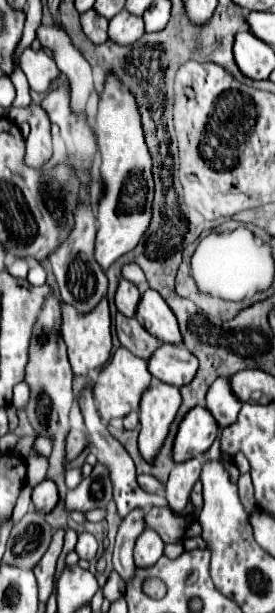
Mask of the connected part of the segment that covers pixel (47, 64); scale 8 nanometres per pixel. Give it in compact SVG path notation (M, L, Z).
M30 47L24 51L20 59L20 67L24 71L30 89L38 93L48 91L50 83L56 81L60 75L56 63L44 51L32 51Z

